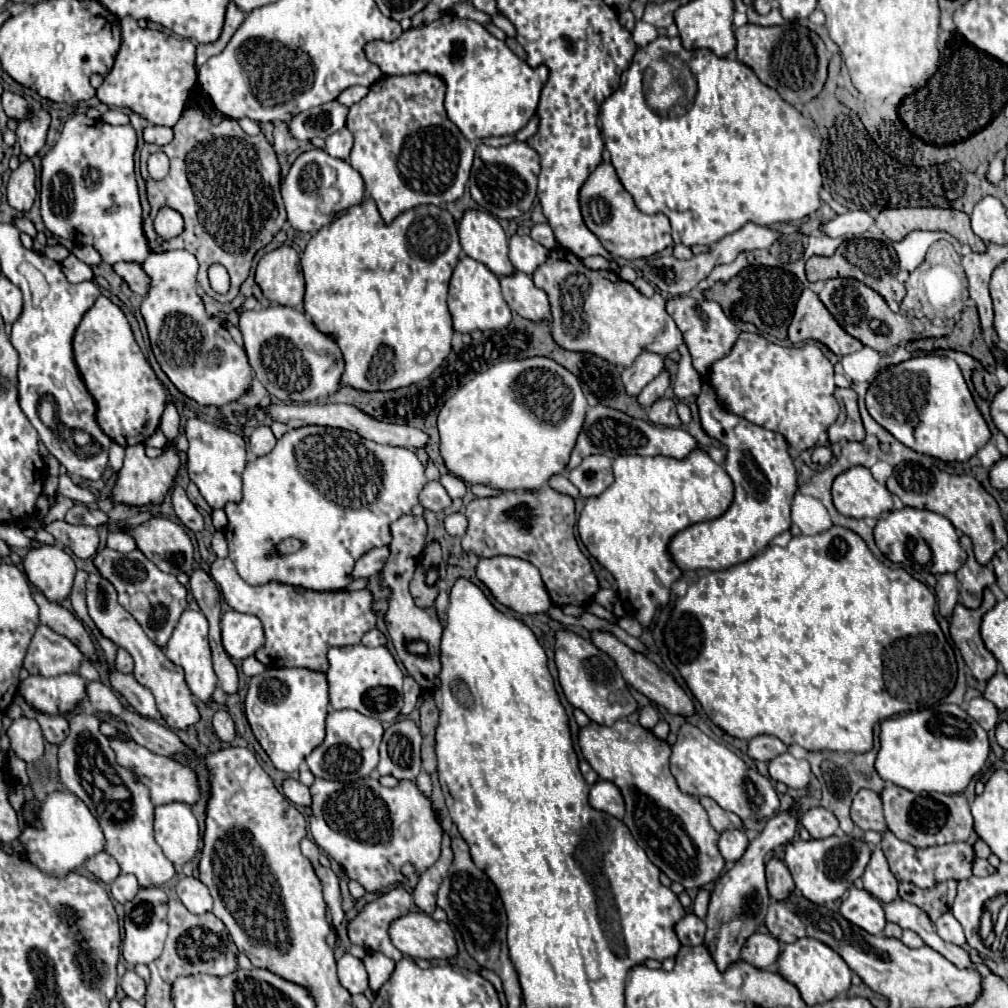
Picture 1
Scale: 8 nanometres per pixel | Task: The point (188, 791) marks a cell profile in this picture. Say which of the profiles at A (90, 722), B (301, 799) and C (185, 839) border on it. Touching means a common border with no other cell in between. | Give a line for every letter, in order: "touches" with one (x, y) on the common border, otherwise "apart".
A: touches (131, 769)
B: apart
C: touches (173, 801)

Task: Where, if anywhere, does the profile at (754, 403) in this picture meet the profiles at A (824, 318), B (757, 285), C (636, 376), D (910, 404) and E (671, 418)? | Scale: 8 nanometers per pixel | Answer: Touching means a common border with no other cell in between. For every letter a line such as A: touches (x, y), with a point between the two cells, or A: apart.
A: touches (800, 344)
B: touches (772, 339)
C: apart
D: apart
E: apart

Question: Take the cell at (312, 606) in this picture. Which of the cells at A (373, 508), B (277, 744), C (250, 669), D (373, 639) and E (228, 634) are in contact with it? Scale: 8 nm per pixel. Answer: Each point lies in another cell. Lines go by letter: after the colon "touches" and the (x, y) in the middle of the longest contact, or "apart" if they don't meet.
A: touches (277, 581)
B: touches (298, 667)
C: touches (260, 662)
D: touches (365, 633)
E: touches (259, 620)

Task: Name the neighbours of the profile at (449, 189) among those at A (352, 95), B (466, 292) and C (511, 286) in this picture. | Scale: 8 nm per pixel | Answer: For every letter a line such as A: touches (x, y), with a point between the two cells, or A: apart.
A: touches (361, 99)
B: apart
C: apart

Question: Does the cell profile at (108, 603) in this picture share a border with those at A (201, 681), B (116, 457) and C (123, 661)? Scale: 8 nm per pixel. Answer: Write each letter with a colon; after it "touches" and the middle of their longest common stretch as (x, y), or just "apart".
A: touches (183, 674)
B: apart
C: touches (130, 655)

